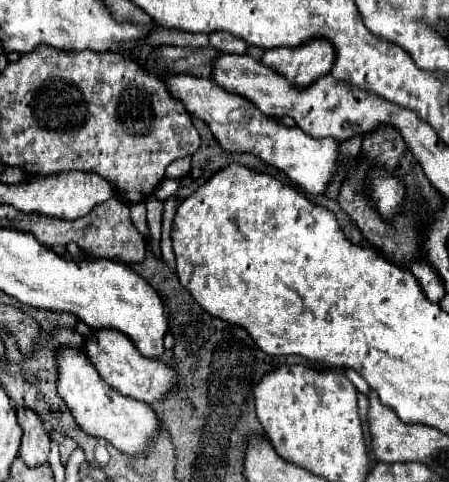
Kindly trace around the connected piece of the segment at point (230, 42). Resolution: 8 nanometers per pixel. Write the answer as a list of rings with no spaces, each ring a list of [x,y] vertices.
[[[210,33],[208,39],[210,39],[210,47],[222,53],[246,53],[248,49],[248,45],[242,39],[228,33]]]

